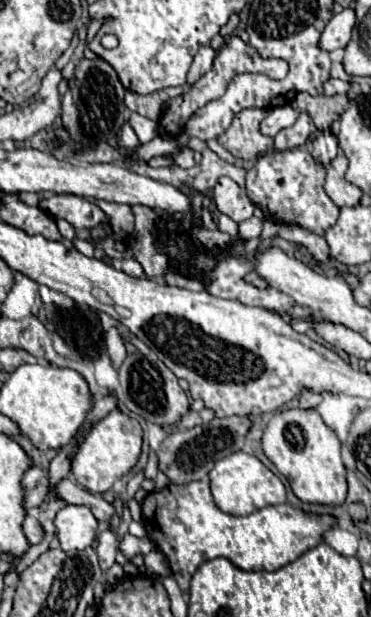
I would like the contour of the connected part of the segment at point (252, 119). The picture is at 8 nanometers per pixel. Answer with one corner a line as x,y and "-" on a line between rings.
252,108
238,112
230,128
218,136
218,142
236,158
254,160
262,154
274,150
274,140
260,132
260,122
266,118
268,110

